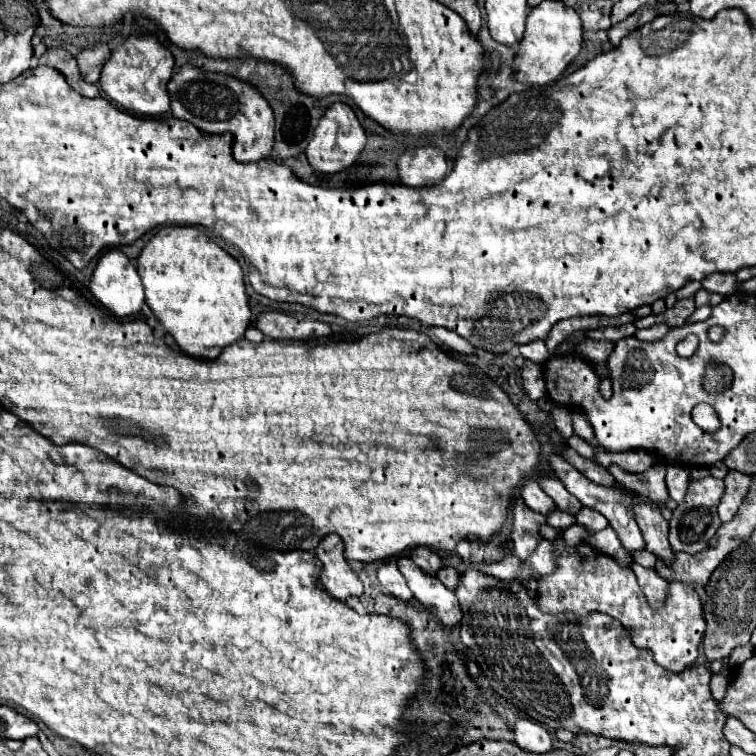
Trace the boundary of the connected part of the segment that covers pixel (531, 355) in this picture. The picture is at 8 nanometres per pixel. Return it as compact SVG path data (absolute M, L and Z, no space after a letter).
M531 341L527 345L521 345L521 355L539 365L543 365L549 359L549 353L547 353L547 347L543 341Z

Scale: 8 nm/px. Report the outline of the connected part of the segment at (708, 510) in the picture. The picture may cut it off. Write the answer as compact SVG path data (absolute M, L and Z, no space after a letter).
M705 477L705 479L689 483L683 503L679 503L673 509L673 517L669 521L669 543L673 545L675 553L683 551L683 553L695 555L709 545L711 537L721 527L721 519L717 515L717 505L719 505L723 491L725 491L723 479L715 479L715 477Z

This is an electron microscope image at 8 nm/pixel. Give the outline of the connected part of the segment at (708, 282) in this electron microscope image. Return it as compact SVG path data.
M711 273L701 283L703 283L703 289L711 293L719 293L723 297L729 297L737 291L737 279L733 273Z

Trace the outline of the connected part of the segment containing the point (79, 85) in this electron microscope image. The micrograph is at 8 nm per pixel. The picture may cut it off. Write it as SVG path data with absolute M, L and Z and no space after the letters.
M49 49L43 57L47 59L47 65L59 69L59 71L65 75L67 83L69 83L77 93L81 93L81 95L85 95L85 97L99 97L99 95L101 95L101 91L99 91L97 85L89 85L89 83L83 81L83 77L79 75L75 57L73 57L69 51L65 51L65 49Z

